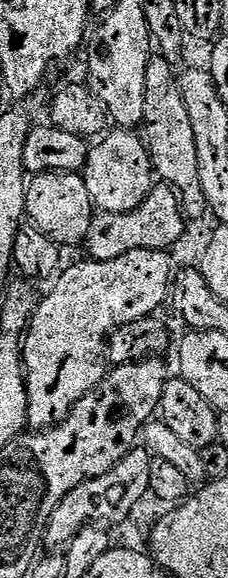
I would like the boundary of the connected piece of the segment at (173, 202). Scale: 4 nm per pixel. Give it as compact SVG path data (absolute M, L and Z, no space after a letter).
M165 183L155 184L153 191L136 207L136 211L127 213L98 213L84 242L89 256L96 261L120 259L120 255L128 255L128 251L141 249L169 250L182 237L188 224L183 210L180 208L178 194Z

